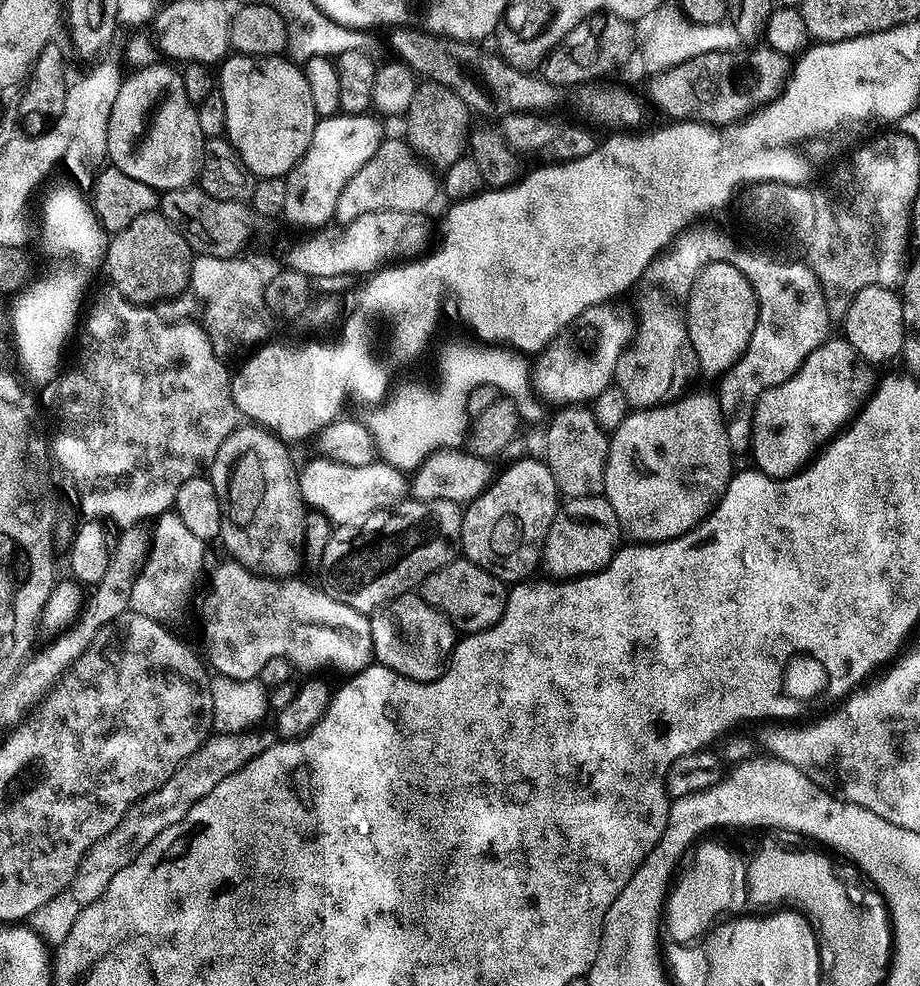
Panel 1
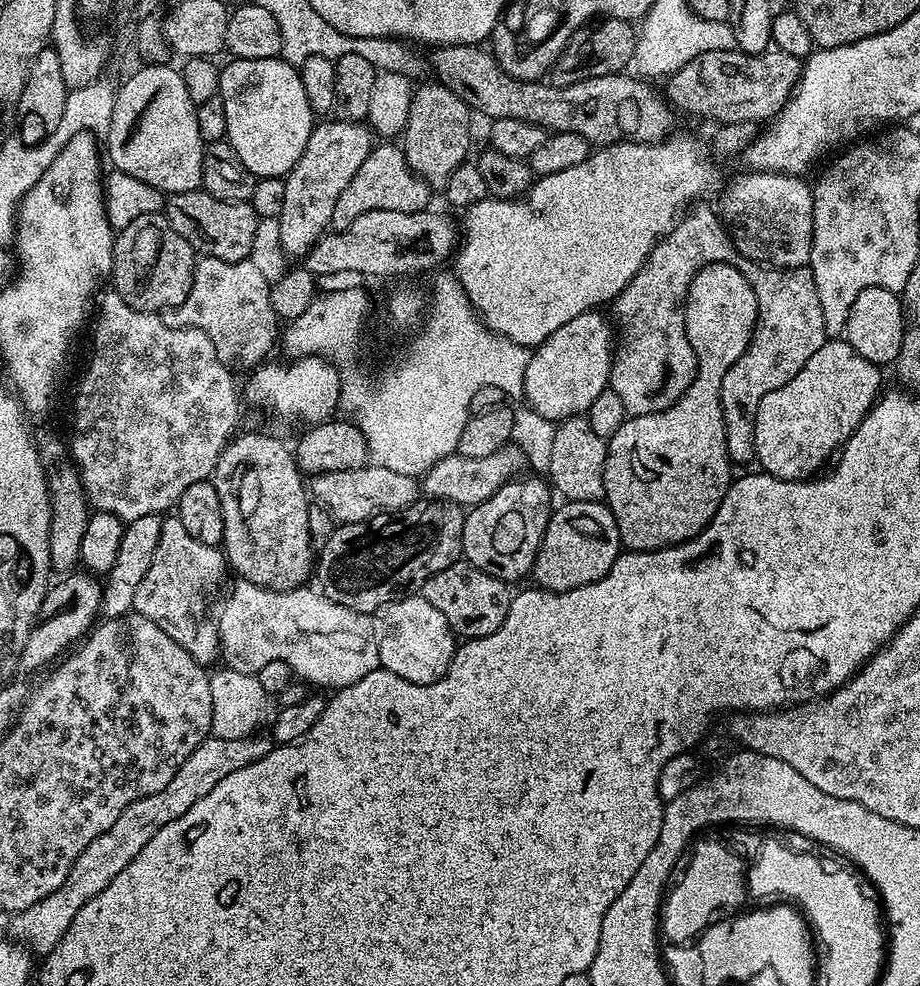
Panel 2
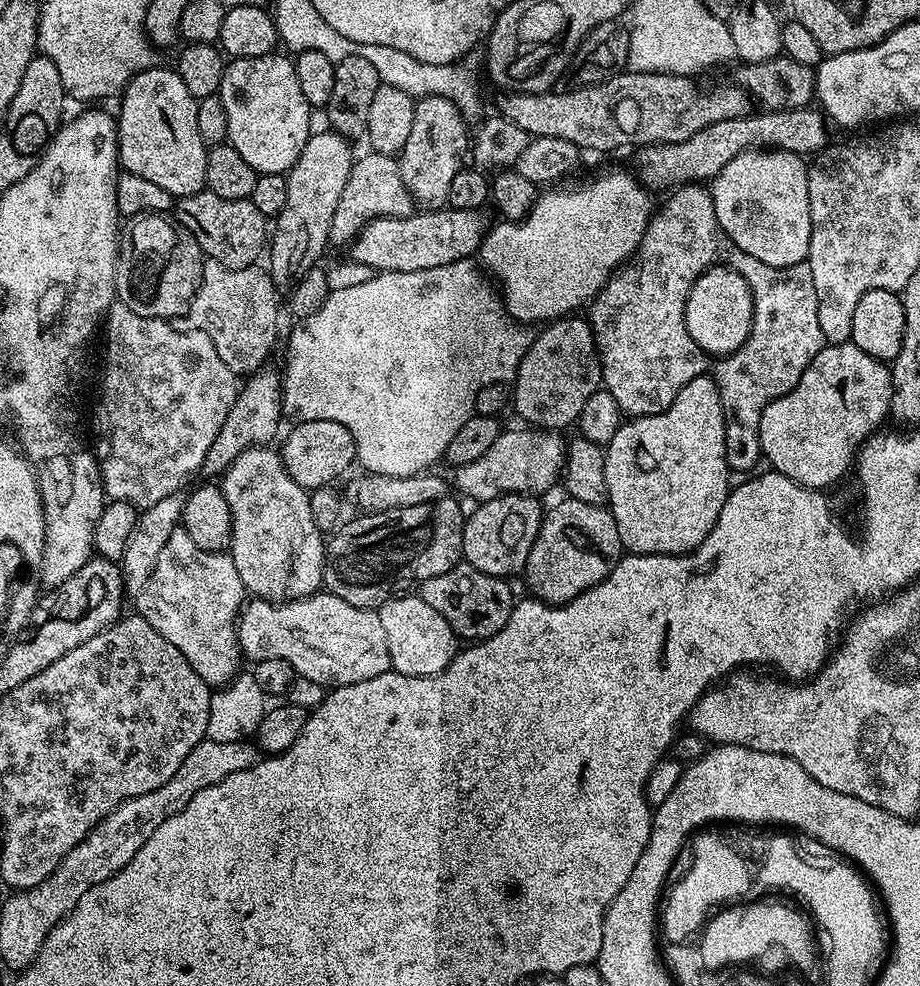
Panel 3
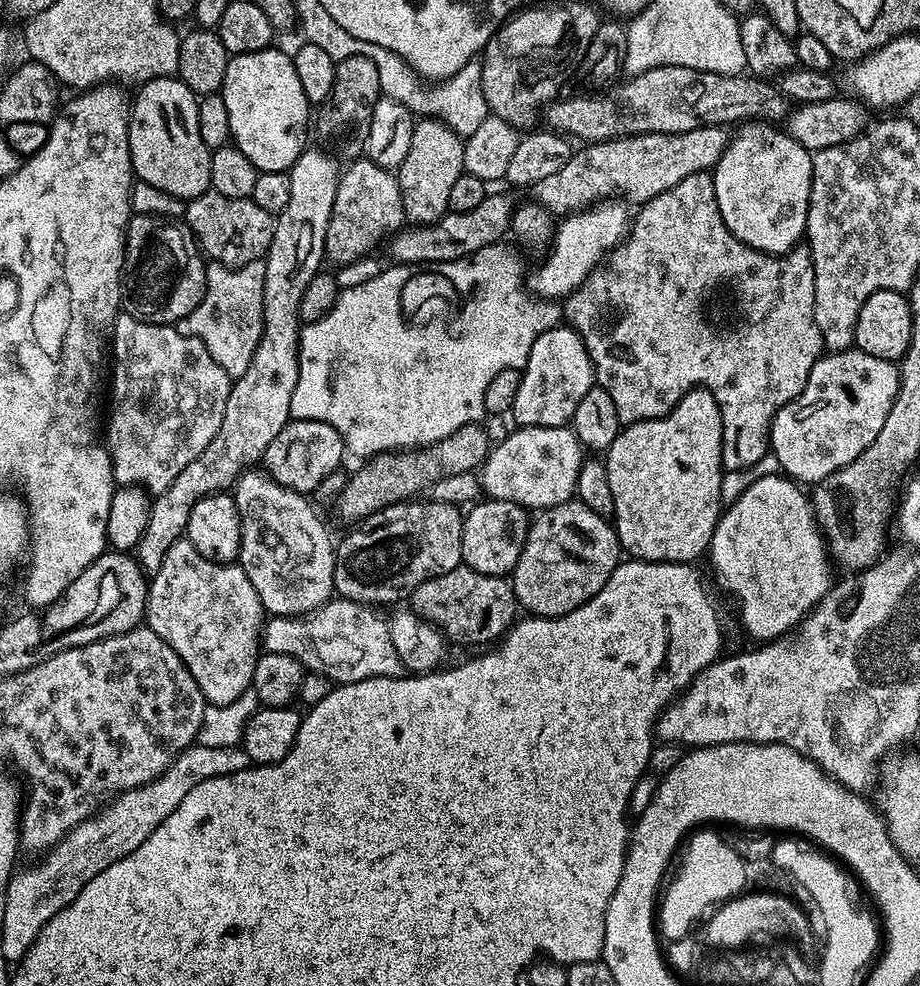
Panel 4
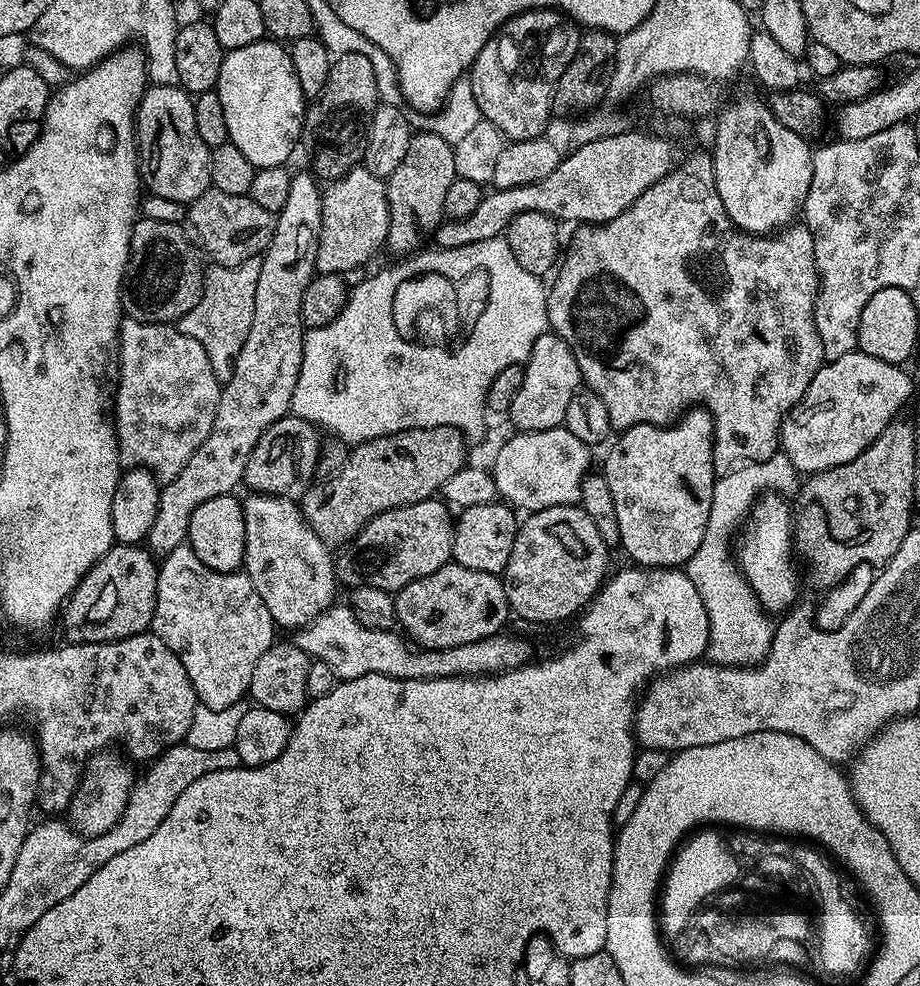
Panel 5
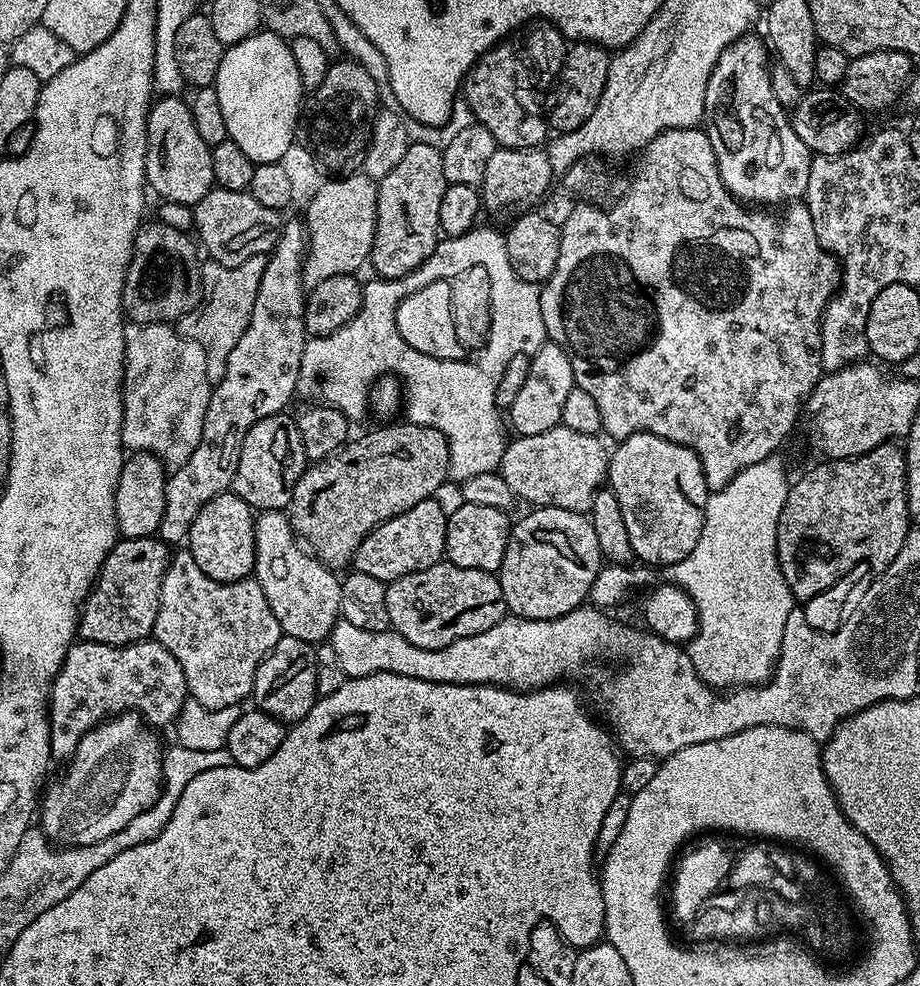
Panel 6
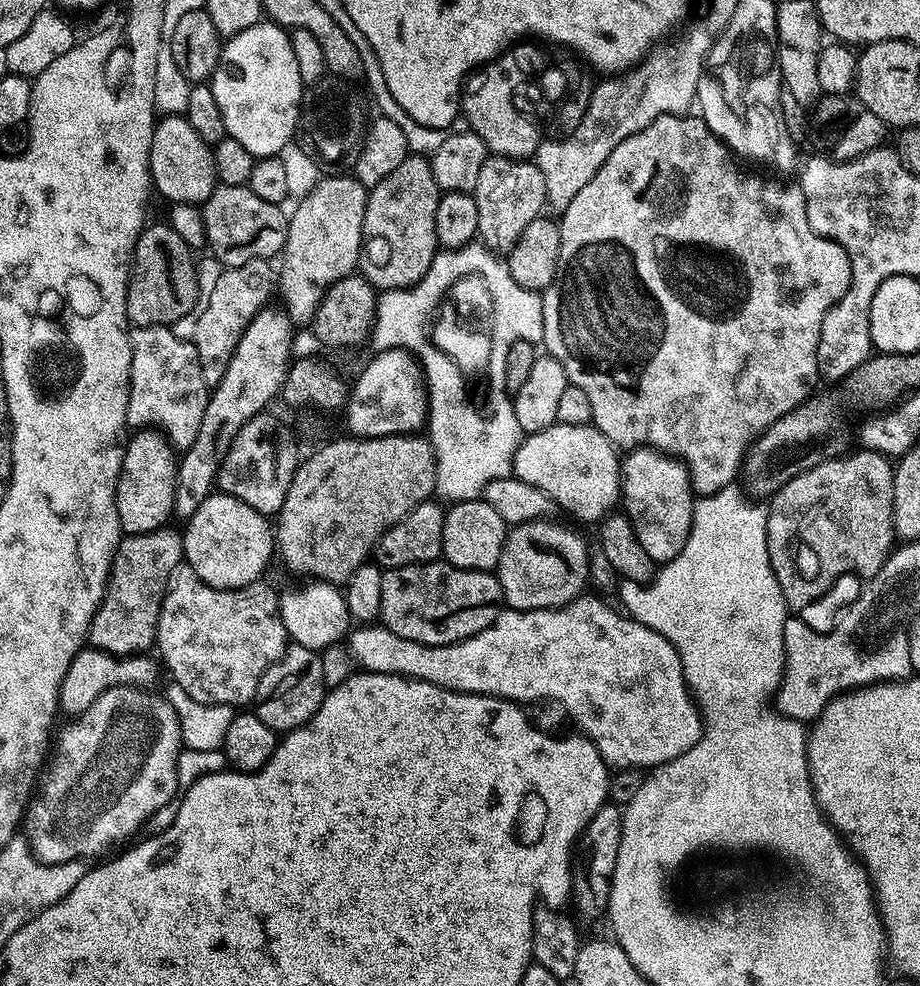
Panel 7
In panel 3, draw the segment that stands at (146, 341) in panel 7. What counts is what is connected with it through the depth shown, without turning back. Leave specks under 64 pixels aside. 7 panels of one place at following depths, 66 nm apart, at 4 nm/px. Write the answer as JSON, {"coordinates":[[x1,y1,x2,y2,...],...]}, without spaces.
{"coordinates":[[119,302,113,303,108,309,102,336,103,332,108,339,108,349,104,352,104,381,100,384,100,405,96,408,96,444,94,443,96,462,100,466,100,481,104,484,104,495,109,501,126,502,133,504,137,510,143,510,154,506,154,502,162,502,162,498,181,491,185,487,183,484,195,472,199,473,203,469,206,450,214,446,214,438,218,438,218,430,222,430,222,422,226,422,226,414,230,414,230,406,234,406,236,401,238,377,230,370,230,366,226,366,226,362,222,362,222,358,218,358,218,350,214,350,210,334,202,334,202,330,183,332,176,328,175,323,134,314,130,306]]}

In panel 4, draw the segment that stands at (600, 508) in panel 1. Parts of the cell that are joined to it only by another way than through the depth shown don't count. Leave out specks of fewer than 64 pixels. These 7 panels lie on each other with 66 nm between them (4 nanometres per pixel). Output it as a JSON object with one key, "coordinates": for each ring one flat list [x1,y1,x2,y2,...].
{"coordinates":[[573,498,565,504,543,509,531,521,522,554,510,573,512,594,525,613,534,616,565,616,582,606,614,574,622,549,615,527,590,506]]}

